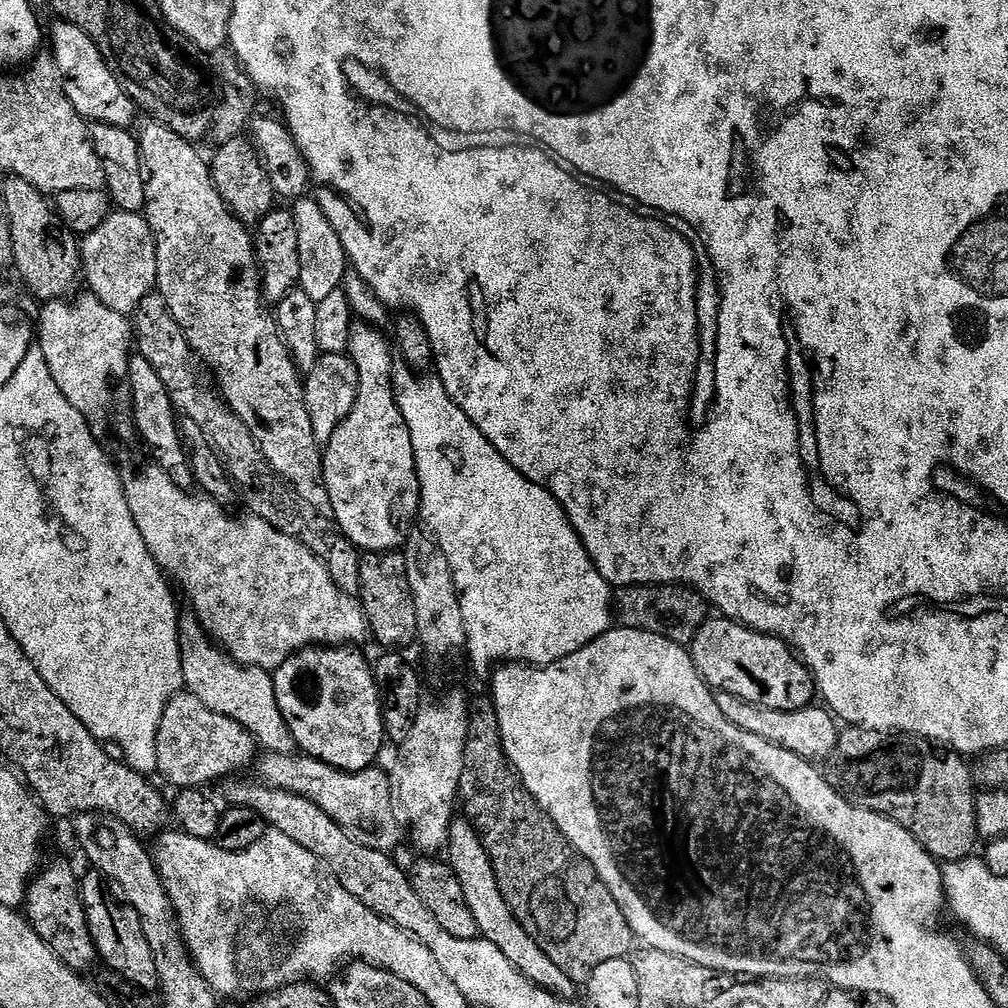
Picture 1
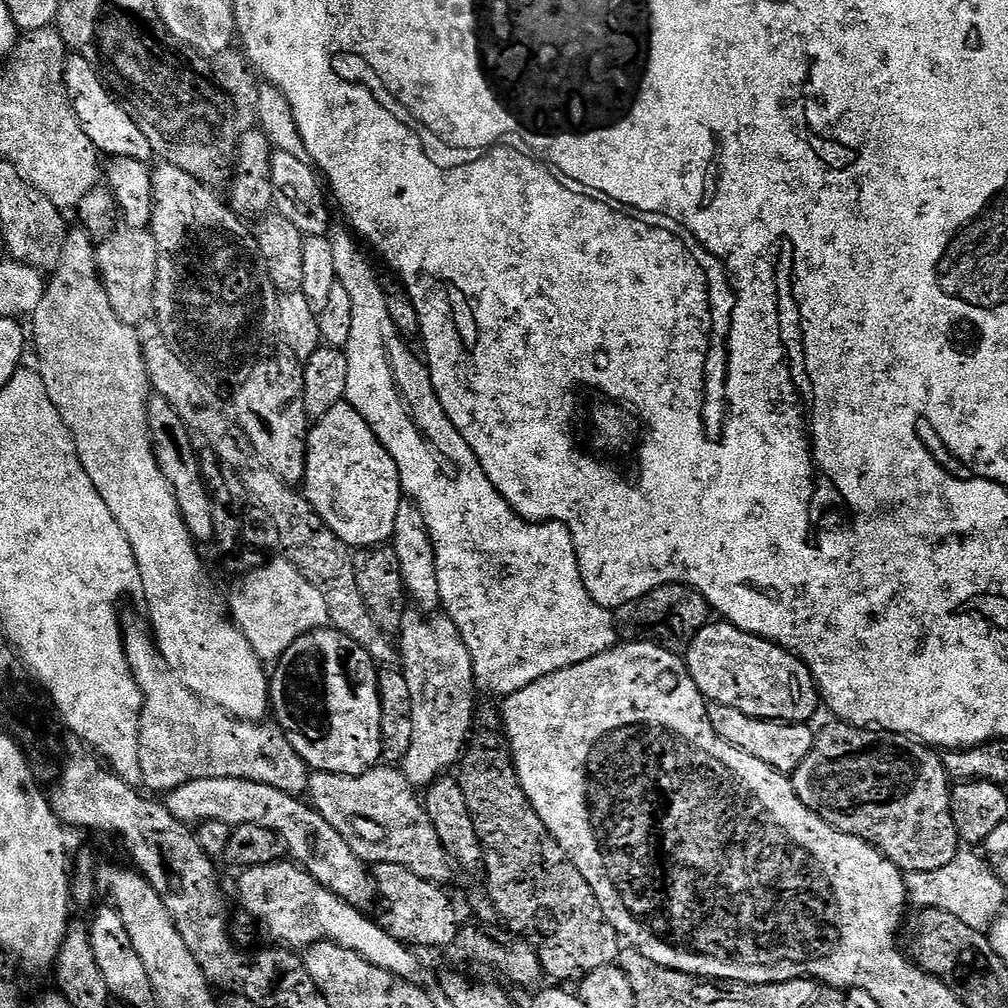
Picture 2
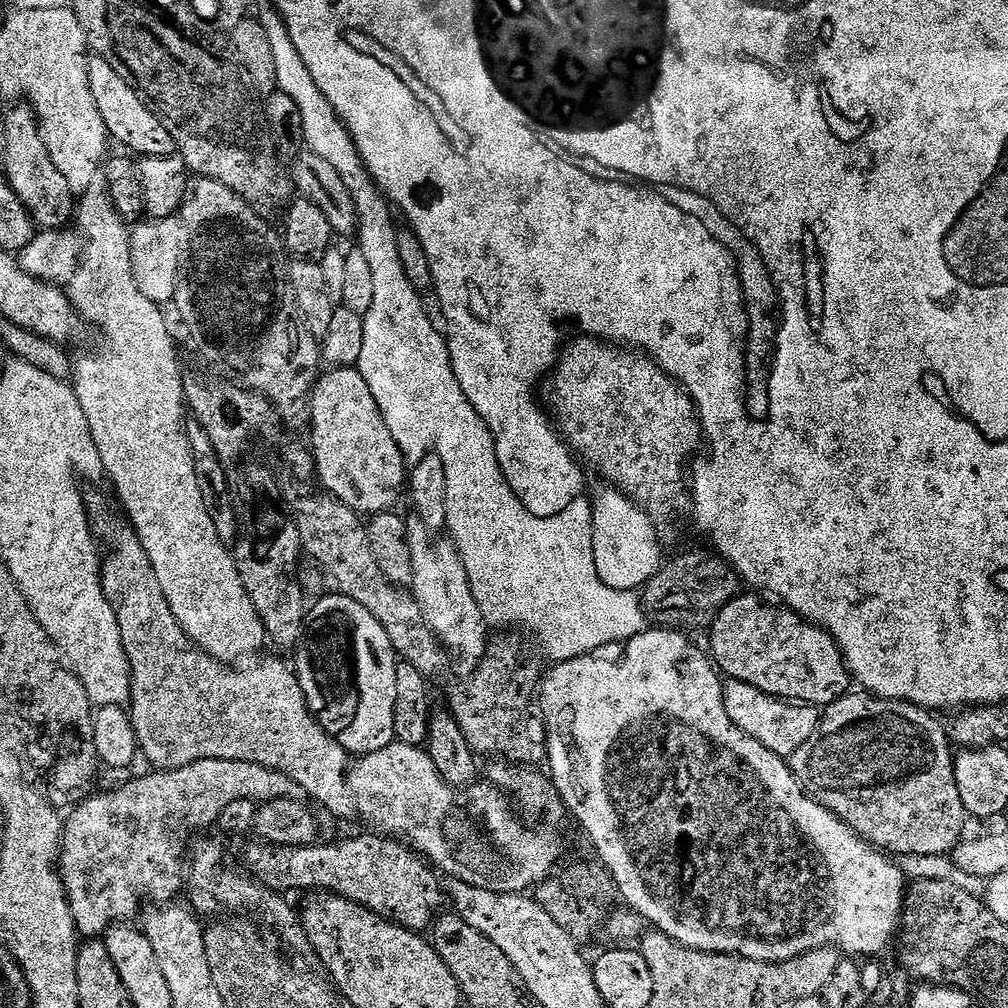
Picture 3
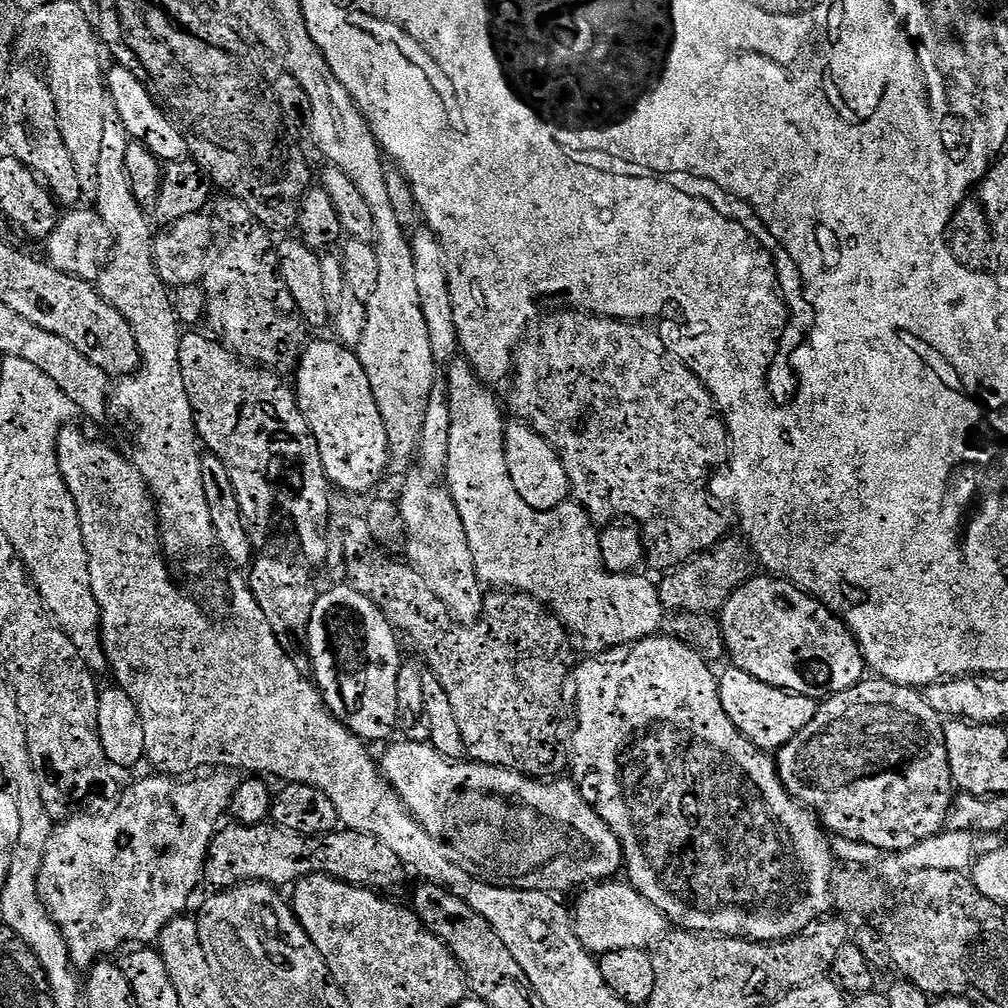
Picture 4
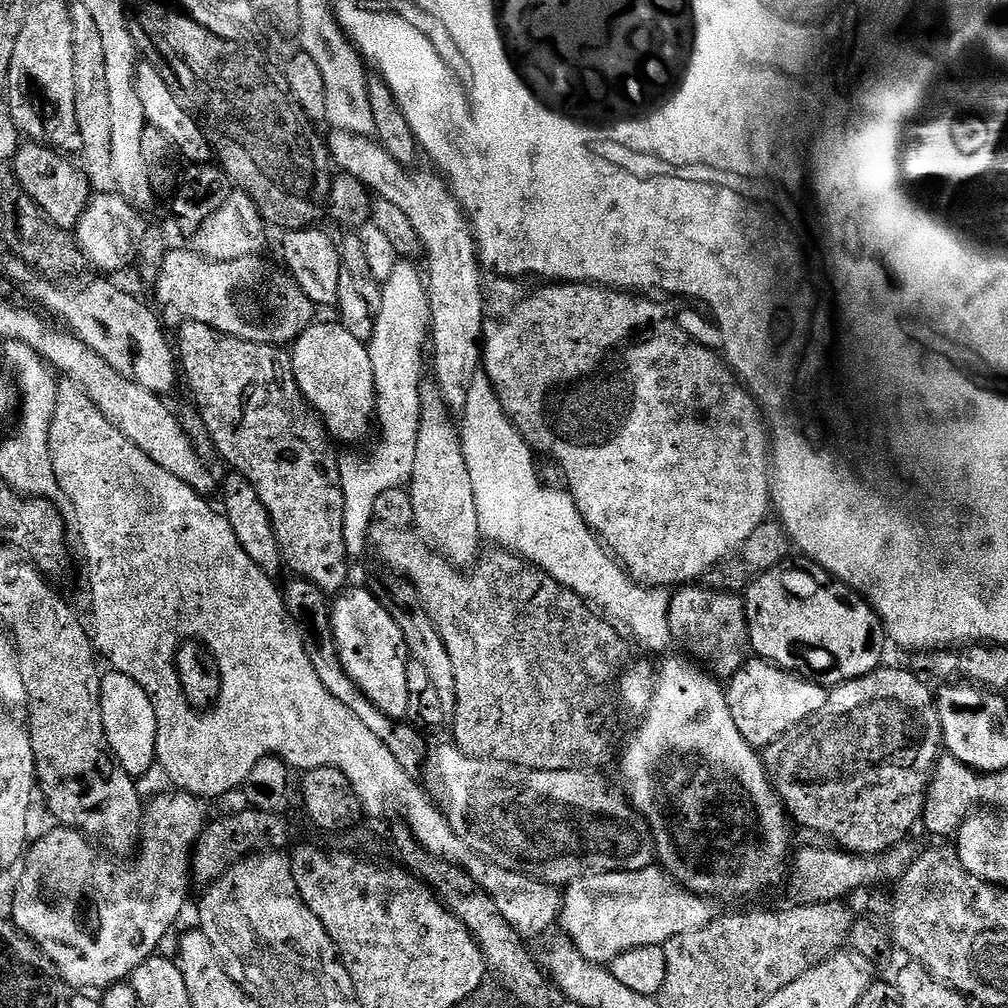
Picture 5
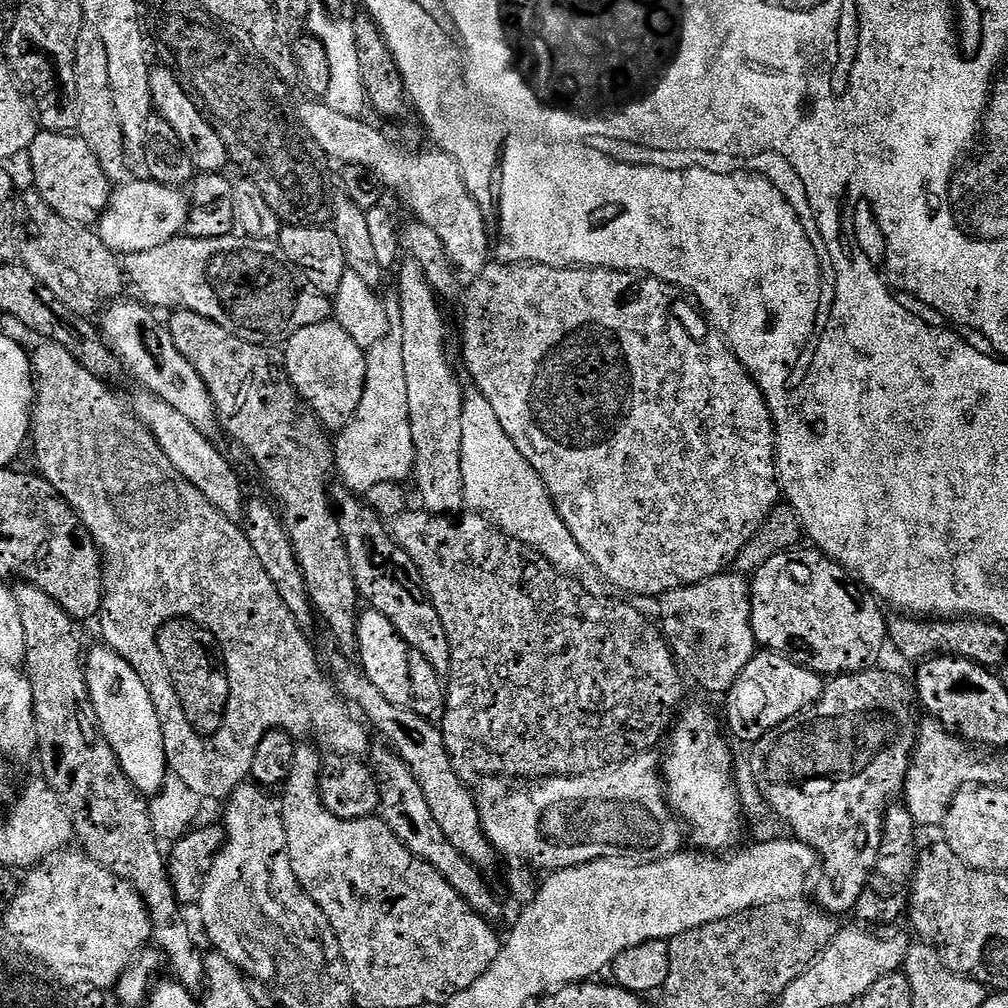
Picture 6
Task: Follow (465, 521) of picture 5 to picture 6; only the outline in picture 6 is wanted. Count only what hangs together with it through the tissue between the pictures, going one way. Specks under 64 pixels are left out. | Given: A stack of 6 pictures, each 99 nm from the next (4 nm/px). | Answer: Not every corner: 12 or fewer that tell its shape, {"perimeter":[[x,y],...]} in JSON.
{"perimeter":[[399,265],[414,481],[423,511],[466,504],[462,414],[444,312]]}

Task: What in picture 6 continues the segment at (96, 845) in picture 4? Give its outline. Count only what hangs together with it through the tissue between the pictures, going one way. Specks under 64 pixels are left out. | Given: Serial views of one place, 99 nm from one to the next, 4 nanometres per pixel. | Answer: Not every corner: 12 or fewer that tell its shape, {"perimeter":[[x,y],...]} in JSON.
{"perimeter":[[83,850],[25,875],[2,927],[61,985],[108,990],[148,907]]}

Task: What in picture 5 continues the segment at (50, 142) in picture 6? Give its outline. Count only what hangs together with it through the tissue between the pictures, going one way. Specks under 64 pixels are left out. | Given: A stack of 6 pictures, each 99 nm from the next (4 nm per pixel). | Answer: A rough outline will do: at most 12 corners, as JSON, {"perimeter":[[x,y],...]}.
{"perimeter":[[24,142],[10,167],[56,228],[75,229],[87,175],[60,152]]}

